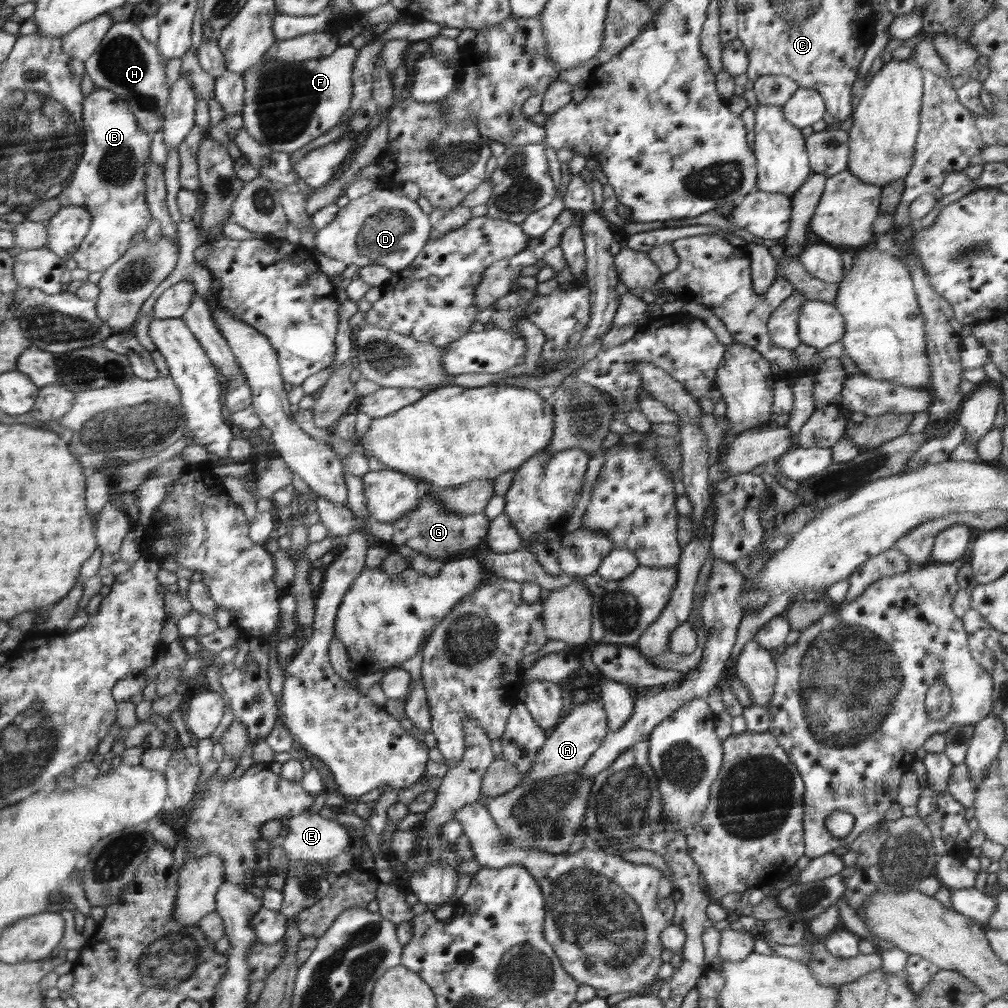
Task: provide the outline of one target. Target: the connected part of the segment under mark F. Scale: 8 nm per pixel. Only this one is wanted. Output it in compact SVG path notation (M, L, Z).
M344 45L320 59L270 64L262 60L248 68L244 72L247 104L243 112L248 134L275 153L291 155L342 123L354 93L352 71L356 56L356 48Z

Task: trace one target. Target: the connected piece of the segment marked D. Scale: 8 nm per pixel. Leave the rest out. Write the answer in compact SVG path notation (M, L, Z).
M400 188L375 189L370 194L352 200L342 207L334 222L316 231L312 245L315 250L320 250L324 256L345 262L347 266L354 264L358 268L364 268L370 264L380 264L380 266L386 266L395 273L406 268L416 258L426 241L429 240L431 232L429 215L420 209L417 202L403 196Z

